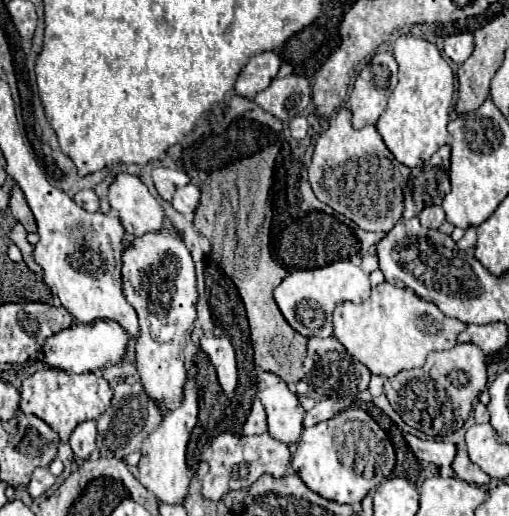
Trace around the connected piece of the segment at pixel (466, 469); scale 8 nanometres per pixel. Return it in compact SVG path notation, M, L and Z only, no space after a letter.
M459 446L459 448L457 448L457 456L455 456L455 460L453 460L451 466L453 466L453 470L455 470L455 476L461 478L461 480L465 480L465 482L471 482L471 484L475 482L475 484L479 484L479 486L491 482L491 478L489 478L481 468L477 468L477 466L469 460L465 446Z

